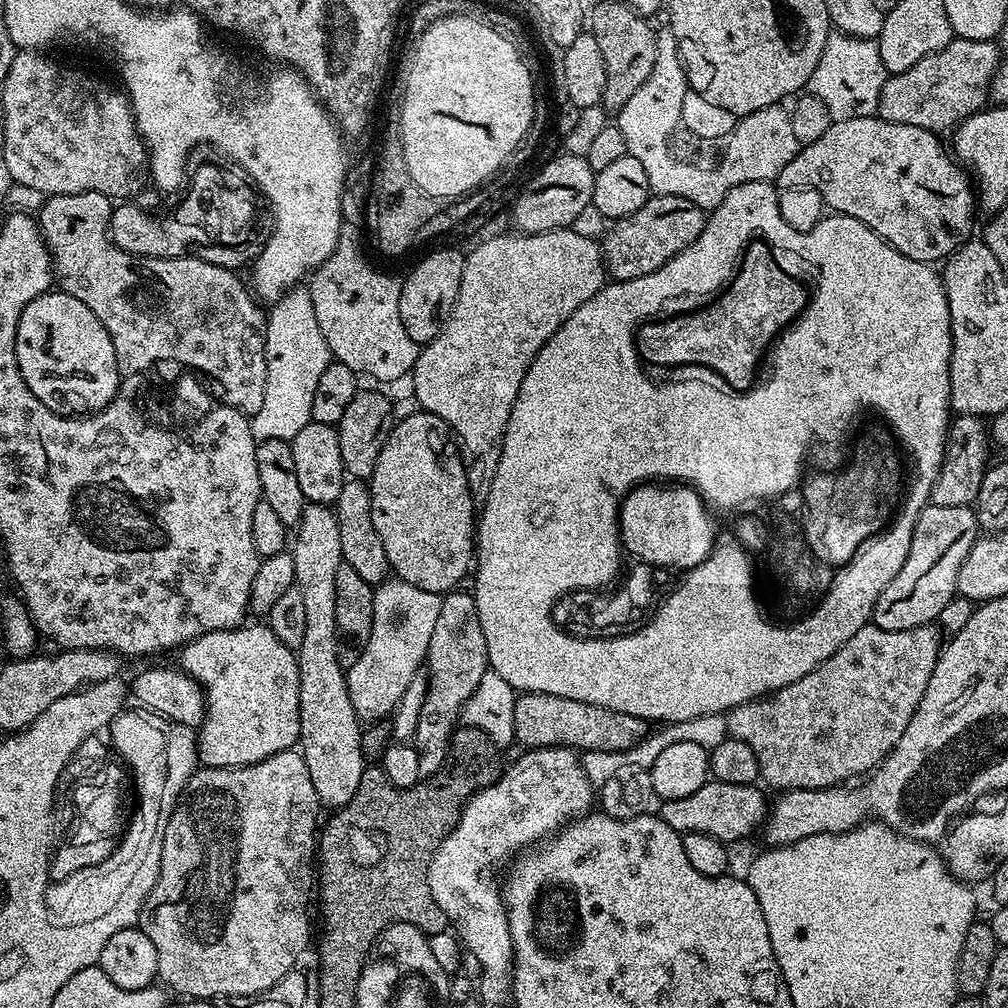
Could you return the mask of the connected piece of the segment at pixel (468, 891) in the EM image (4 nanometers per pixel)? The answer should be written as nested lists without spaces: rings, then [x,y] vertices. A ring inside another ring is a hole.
[[[534,748],[525,751],[512,765],[501,771],[498,779],[476,792],[462,810],[460,821],[441,844],[430,862],[428,885],[434,902],[442,906],[449,925],[454,929],[467,953],[477,959],[478,996],[488,1004],[507,1001],[512,986],[512,939],[508,912],[504,908],[501,881],[496,881],[496,864],[511,861],[521,850],[543,841],[560,831],[565,824],[593,811],[594,785],[586,774],[581,757],[570,748]]]

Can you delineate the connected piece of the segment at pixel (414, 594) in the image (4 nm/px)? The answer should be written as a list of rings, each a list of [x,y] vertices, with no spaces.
[[[399,578],[375,589],[370,642],[366,642],[366,650],[358,662],[346,672],[350,698],[361,721],[391,717],[410,682],[421,675],[428,658],[430,634],[434,634],[434,621],[438,618],[438,610],[442,610],[443,601],[441,593],[418,590],[418,586],[410,586]]]

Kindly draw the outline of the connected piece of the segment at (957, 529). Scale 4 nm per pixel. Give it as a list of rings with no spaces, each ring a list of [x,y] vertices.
[[[929,503],[914,522],[914,538],[910,538],[910,554],[902,562],[902,570],[894,574],[894,582],[882,590],[872,611],[871,623],[882,630],[910,630],[932,624],[944,607],[957,595],[956,579],[966,554],[978,538],[976,513],[969,506],[934,506]]]

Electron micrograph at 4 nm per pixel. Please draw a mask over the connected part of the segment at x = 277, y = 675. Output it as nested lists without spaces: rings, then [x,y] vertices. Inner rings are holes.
[[[248,622],[239,628],[231,628],[231,630],[207,632],[199,636],[197,640],[191,640],[189,644],[185,644],[178,652],[180,671],[187,674],[187,676],[194,677],[199,682],[200,687],[204,689],[204,722],[198,729],[198,760],[205,768],[241,768],[242,766],[257,764],[279,752],[295,749],[300,738],[300,699],[298,698],[300,683],[298,682],[296,652],[282,642],[278,642],[276,635],[268,629],[267,623],[252,623],[256,624]]]

